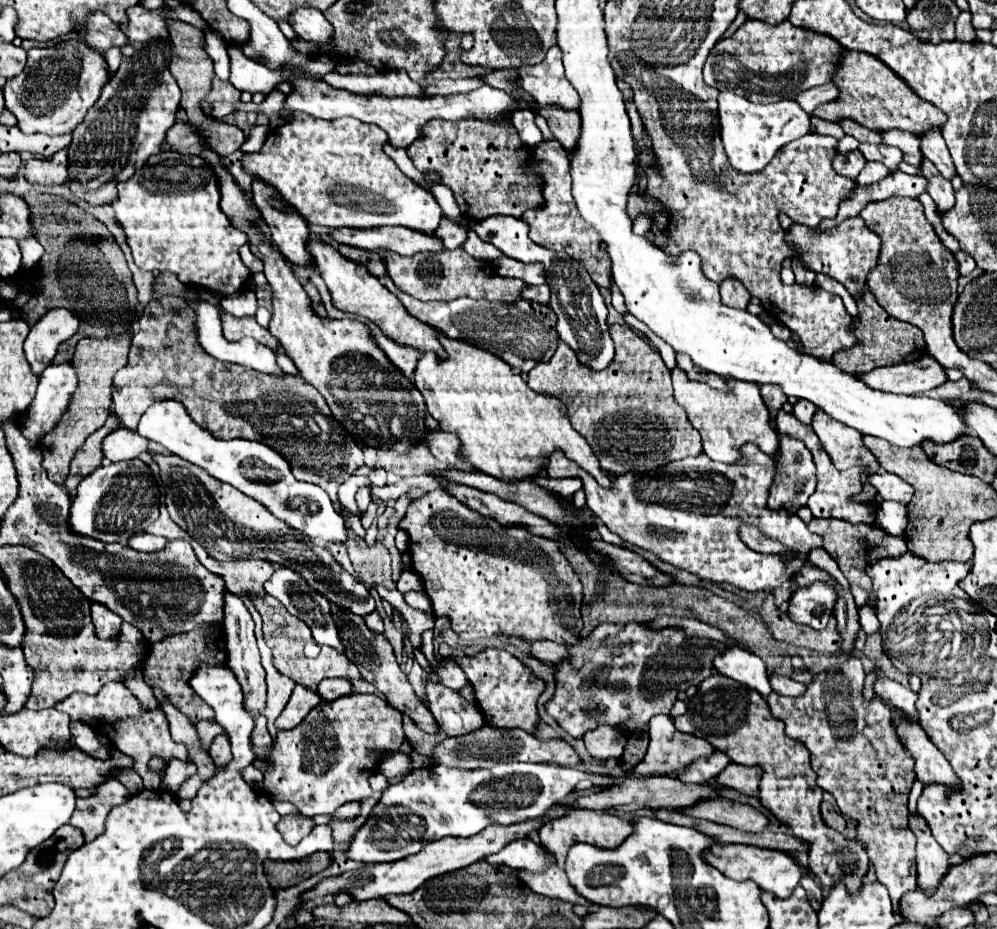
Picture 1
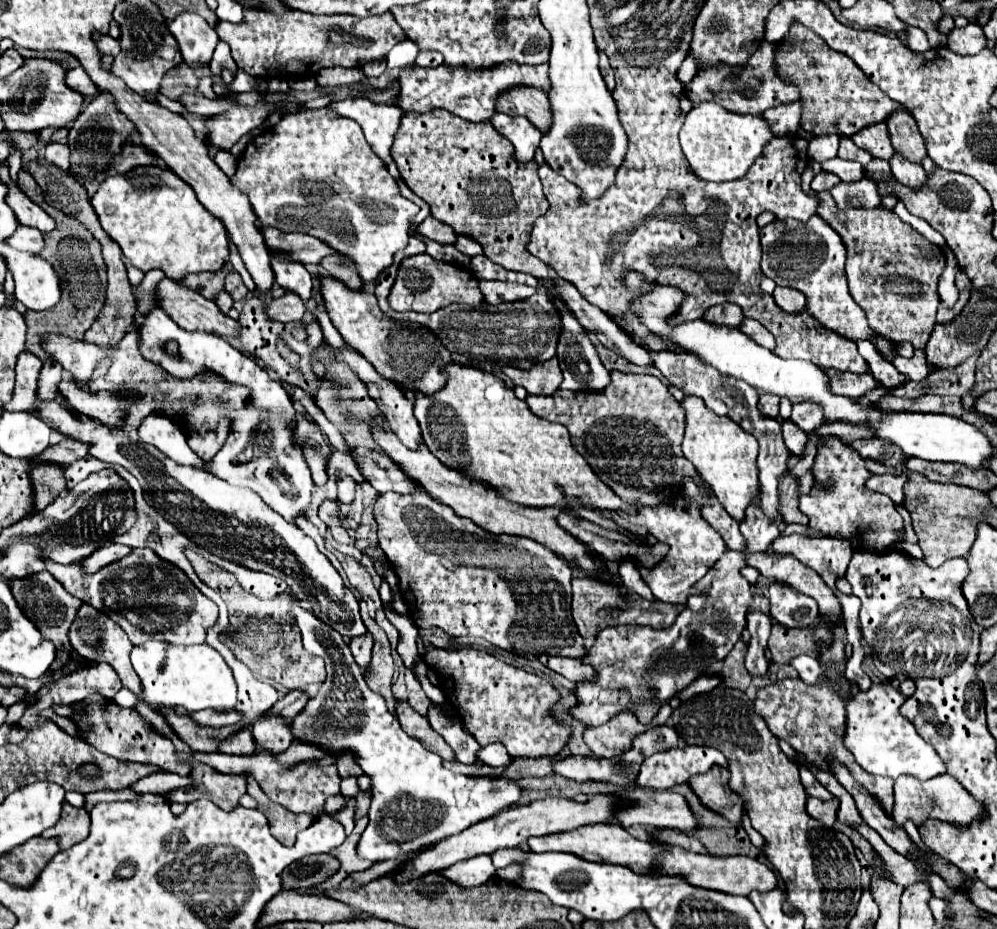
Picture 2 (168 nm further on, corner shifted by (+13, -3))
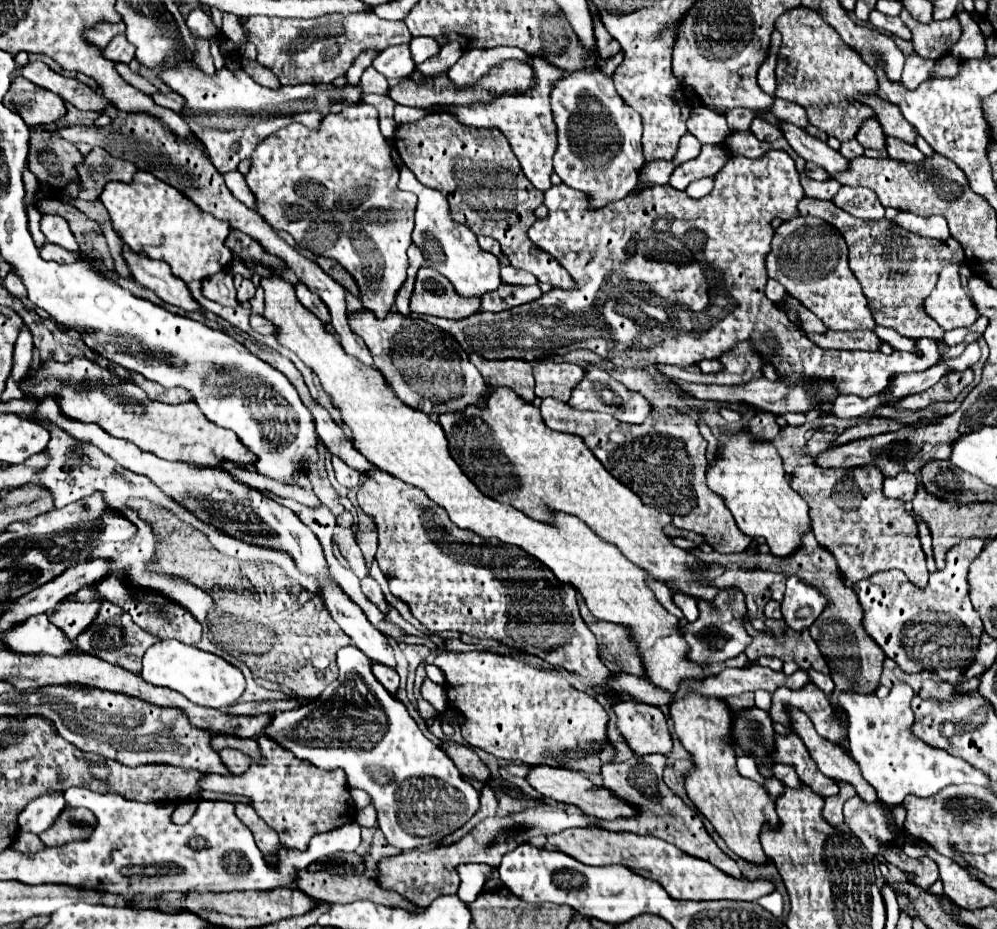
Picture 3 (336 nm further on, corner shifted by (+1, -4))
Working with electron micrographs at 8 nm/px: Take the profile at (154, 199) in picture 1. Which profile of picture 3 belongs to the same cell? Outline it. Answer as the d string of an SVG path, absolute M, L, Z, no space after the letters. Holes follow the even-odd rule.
M137 171L131 183L109 181L99 199L109 211L113 229L125 245L139 255L145 253L149 259L165 261L171 267L171 273L185 283L203 281L205 277L227 269L233 261L233 253L225 247L229 223L201 211L177 189L145 171Z

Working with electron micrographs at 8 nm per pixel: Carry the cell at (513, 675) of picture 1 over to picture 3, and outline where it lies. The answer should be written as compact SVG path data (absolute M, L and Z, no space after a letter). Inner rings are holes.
M493 651L441 653L435 667L445 675L449 709L463 719L459 729L471 747L479 747L497 759L545 763L599 775L601 765L615 759L615 747L607 739L607 711L589 693L575 689L565 677L545 673Z

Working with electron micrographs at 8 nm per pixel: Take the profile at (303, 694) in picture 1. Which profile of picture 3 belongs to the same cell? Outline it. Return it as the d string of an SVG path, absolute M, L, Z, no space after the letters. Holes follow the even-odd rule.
M263 735L257 737L257 743L263 761L251 761L249 769L239 777L209 773L201 779L201 787L205 791L245 797L255 809L255 813L273 831L277 831L281 843L289 849L305 851L313 835L327 833L355 821L357 809L345 783L343 771L319 771L317 767L299 761L293 753L285 751L283 747L277 747Z

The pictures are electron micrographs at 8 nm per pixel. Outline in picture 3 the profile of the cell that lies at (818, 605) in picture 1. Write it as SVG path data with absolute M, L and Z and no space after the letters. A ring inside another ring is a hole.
M787 579L781 613L785 623L795 629L807 629L825 609L825 597L815 587L805 587L799 579Z

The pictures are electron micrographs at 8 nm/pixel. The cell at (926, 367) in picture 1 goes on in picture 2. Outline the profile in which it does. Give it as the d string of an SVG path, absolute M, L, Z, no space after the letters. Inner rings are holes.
M825 370L831 378L831 386L835 394L849 394L849 398L859 398L867 392L881 388L881 382L873 378L871 372L867 374L853 374L853 372L839 372L839 370Z

